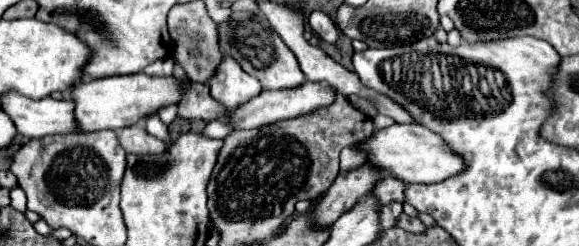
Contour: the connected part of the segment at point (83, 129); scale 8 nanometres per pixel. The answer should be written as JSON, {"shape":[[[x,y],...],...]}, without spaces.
{"shape":[[[144,73],[136,75],[124,75],[124,77],[106,77],[106,79],[92,79],[92,81],[76,81],[70,87],[70,99],[74,101],[74,119],[78,121],[78,131],[80,133],[92,133],[100,129],[122,129],[128,125],[136,125],[142,121],[146,115],[156,113],[160,107],[178,103],[180,101],[180,85],[174,77],[148,77]]]}

